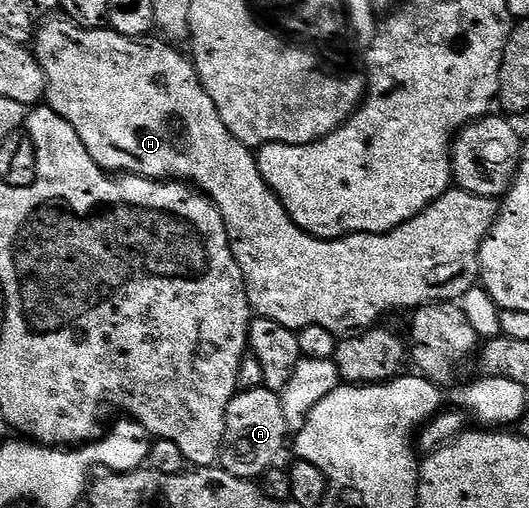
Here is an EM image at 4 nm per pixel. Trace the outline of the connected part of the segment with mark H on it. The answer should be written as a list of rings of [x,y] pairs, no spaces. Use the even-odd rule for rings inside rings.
[[[68,19],[53,21],[36,30],[35,52],[40,61],[45,78],[47,79],[47,105],[55,110],[63,119],[75,127],[79,139],[83,139],[83,147],[99,163],[99,167],[110,175],[128,175],[130,177],[146,177],[152,181],[180,181],[191,183],[192,188],[202,192],[214,205],[217,206],[219,215],[225,220],[225,226],[229,232],[229,242],[233,248],[235,259],[243,271],[245,286],[249,292],[249,308],[258,317],[275,319],[275,323],[283,323],[283,327],[300,331],[307,327],[323,327],[336,335],[352,335],[363,329],[372,329],[378,324],[380,317],[393,313],[396,309],[412,311],[420,305],[433,305],[437,301],[460,302],[467,295],[467,291],[478,288],[481,275],[481,248],[491,231],[491,227],[497,221],[499,205],[494,198],[480,197],[474,193],[468,193],[456,187],[450,188],[439,200],[428,205],[422,213],[415,215],[407,223],[395,227],[390,233],[352,233],[350,237],[343,237],[331,241],[324,241],[322,237],[313,237],[305,233],[291,219],[291,215],[283,207],[283,203],[273,193],[273,188],[263,179],[263,175],[257,170],[257,159],[254,150],[248,145],[239,143],[227,131],[215,103],[207,95],[203,83],[197,74],[197,68],[188,56],[180,53],[180,48],[174,47],[164,39],[134,39],[124,37],[108,27],[103,29],[84,29]]]

